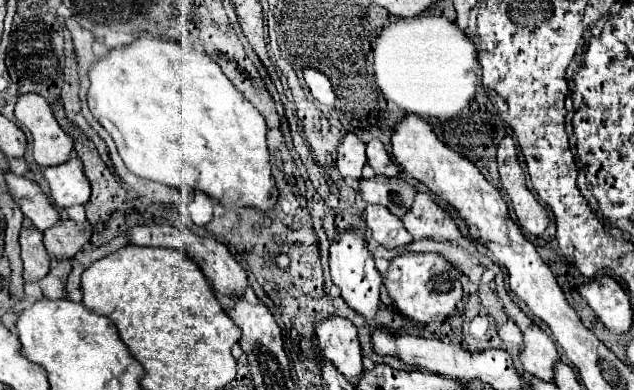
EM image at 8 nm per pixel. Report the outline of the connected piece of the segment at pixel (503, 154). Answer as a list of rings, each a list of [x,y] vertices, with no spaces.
[[[507,135],[501,141],[497,149],[497,161],[499,161],[499,175],[503,189],[507,191],[513,203],[513,211],[519,219],[519,225],[531,235],[541,235],[549,225],[549,213],[527,187],[527,179],[517,159],[515,139],[511,135]]]

